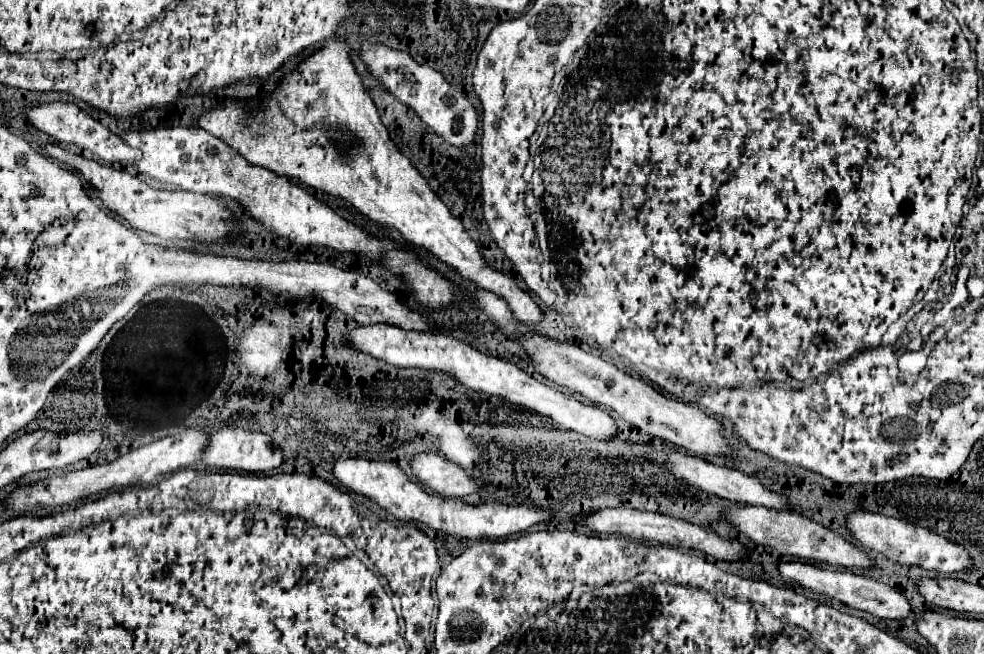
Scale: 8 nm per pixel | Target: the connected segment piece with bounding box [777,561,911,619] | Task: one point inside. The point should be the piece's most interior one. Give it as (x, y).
(857, 591)

